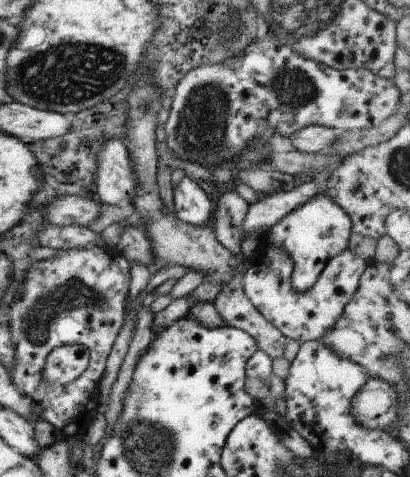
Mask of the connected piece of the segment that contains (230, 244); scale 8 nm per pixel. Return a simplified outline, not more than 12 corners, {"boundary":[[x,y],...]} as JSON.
{"boundary":[[236,191],[221,193],[213,210],[217,240],[233,256],[250,204]]}

